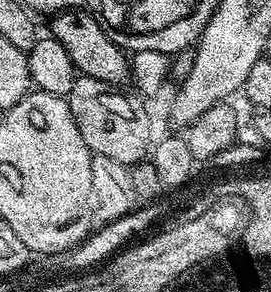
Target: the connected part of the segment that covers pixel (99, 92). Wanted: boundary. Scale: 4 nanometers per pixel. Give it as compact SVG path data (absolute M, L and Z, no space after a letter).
M79 76L75 84L71 84L67 101L75 128L79 128L79 136L83 136L83 144L87 144L91 153L119 160L119 164L131 168L150 153L153 130L149 127L148 112L121 93L125 92L107 85L103 80Z

